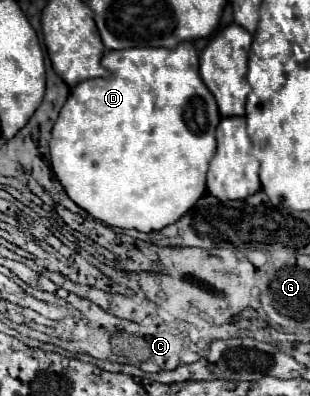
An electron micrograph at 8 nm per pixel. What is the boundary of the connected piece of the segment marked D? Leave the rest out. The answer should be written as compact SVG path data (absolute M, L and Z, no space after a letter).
M188 41L176 49L134 47L106 51L102 67L110 71L110 77L82 81L60 109L50 139L52 171L68 197L98 221L120 229L160 231L176 223L206 191L208 161L216 151L214 133L220 123L216 99L198 75L198 53Z

